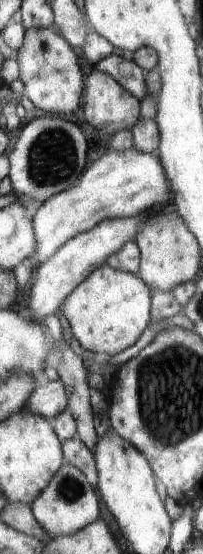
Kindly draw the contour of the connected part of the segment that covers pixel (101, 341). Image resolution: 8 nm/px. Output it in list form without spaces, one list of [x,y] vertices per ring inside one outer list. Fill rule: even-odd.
[[[104,265],[76,287],[59,311],[70,324],[76,348],[93,351],[101,358],[116,355],[133,346],[150,321],[150,288],[130,272]]]

